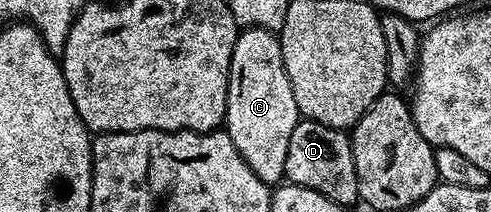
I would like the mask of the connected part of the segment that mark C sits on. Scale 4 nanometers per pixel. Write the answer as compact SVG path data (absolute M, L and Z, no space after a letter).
M264 28L240 31L227 77L227 136L233 146L237 146L249 170L253 170L253 174L257 174L263 184L278 185L284 179L289 137L301 119L297 98L293 98L293 86L285 70L278 35L266 32Z

